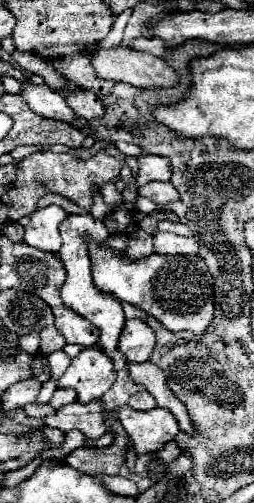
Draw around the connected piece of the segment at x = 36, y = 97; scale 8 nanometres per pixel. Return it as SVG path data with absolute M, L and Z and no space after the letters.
M26 80L26 84L22 84L22 92L18 92L18 96L22 96L26 100L26 104L36 114L46 116L46 118L54 118L54 120L62 120L62 122L76 126L74 124L76 114L66 106L64 98L60 94L52 92L46 84L38 86L38 84L32 84L30 80Z

